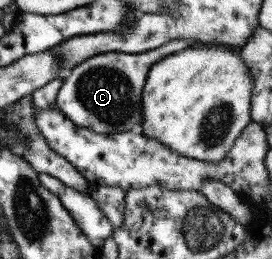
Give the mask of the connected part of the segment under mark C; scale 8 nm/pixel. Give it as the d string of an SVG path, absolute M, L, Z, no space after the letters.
M161 47L139 54L107 52L94 55L76 65L63 79L63 85L56 95L56 108L75 125L95 133L141 134L143 131L141 93L151 66L161 58L163 58Z

